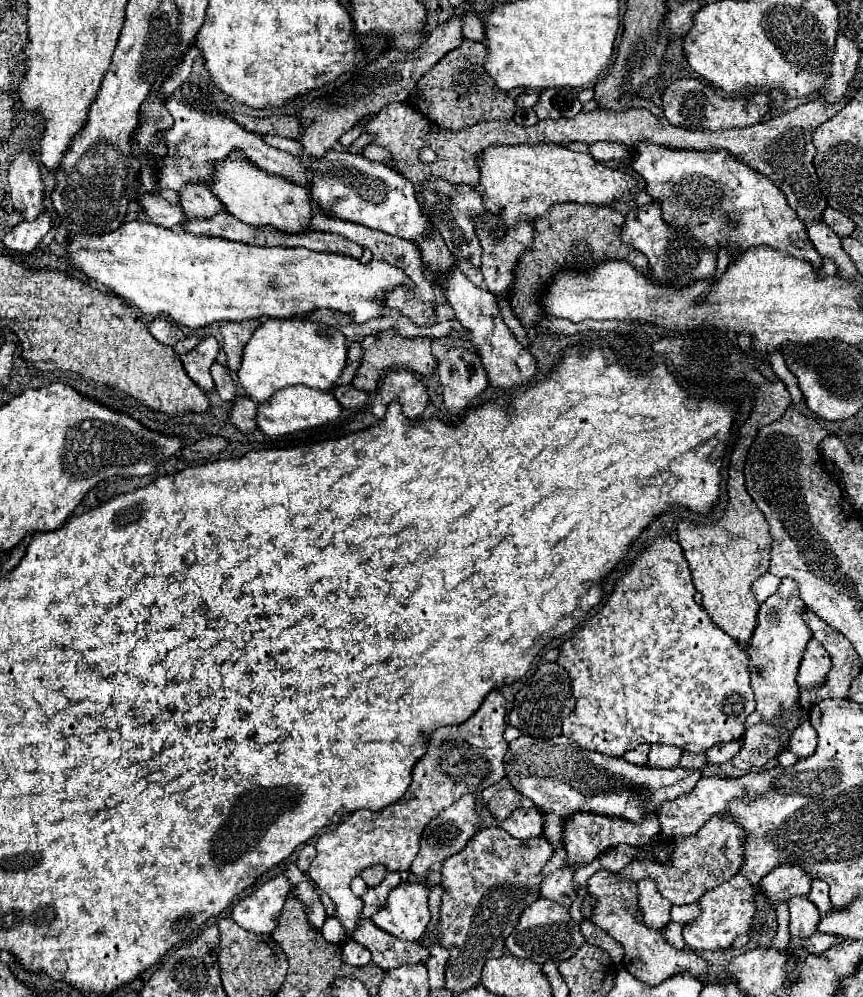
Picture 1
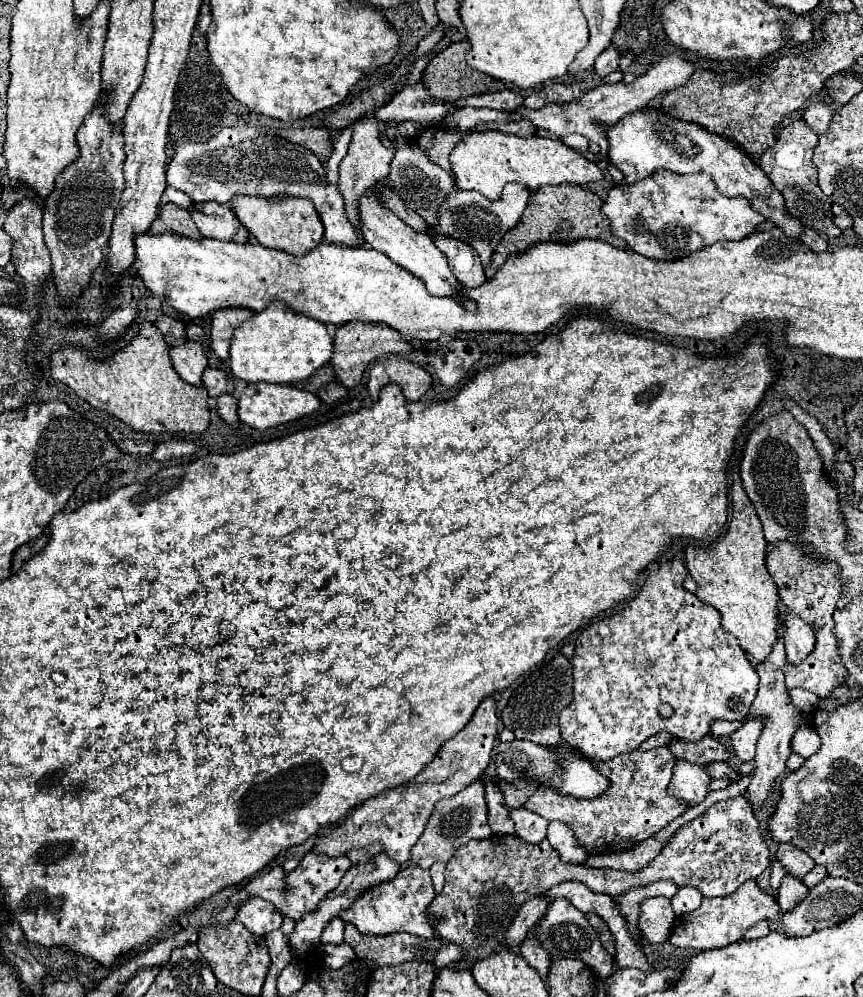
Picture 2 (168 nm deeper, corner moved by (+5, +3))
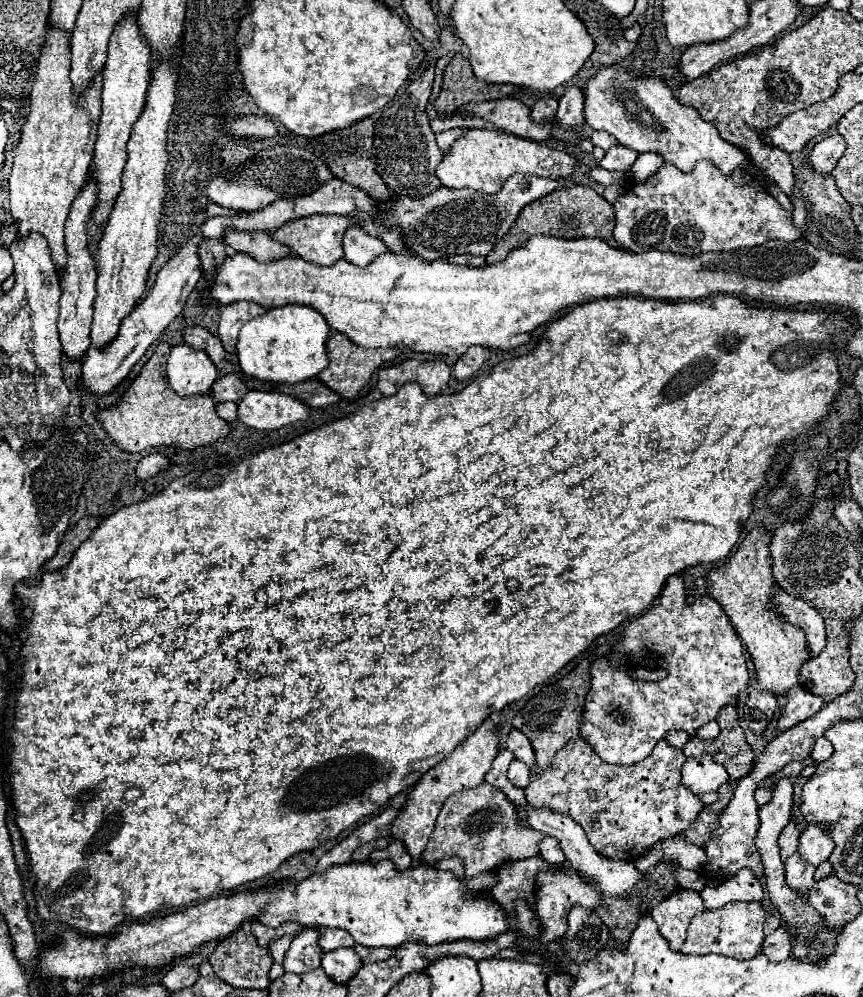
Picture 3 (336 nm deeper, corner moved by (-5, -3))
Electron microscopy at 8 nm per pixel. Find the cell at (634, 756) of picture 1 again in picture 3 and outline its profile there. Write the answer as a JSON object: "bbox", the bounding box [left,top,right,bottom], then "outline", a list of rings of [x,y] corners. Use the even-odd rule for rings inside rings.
{"bbox":[667,730,689,748],"outline":[[[671,730],[671,732],[667,734],[667,742],[669,742],[671,746],[675,746],[675,748],[683,748],[687,740],[689,740],[689,734],[683,732],[683,730]]]}

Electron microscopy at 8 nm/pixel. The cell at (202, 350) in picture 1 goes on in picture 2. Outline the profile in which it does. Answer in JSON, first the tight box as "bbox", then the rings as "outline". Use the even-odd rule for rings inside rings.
{"bbox":[169,342,209,386],"outline":[[[185,342],[181,346],[173,346],[169,356],[173,360],[173,368],[185,382],[193,386],[203,386],[201,374],[207,368],[209,360],[205,356],[201,342]]]}

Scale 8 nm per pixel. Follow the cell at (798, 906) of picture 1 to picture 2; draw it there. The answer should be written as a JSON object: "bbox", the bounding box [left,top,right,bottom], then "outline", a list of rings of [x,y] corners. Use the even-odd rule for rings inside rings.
{"bbox":[777,876,809,912],"outline":[[[785,876],[785,878],[781,880],[781,888],[779,888],[779,898],[777,898],[777,902],[779,902],[779,906],[781,906],[783,912],[791,912],[797,904],[801,904],[801,902],[805,900],[807,892],[809,892],[809,890],[807,890],[807,886],[805,886],[801,880]]]}

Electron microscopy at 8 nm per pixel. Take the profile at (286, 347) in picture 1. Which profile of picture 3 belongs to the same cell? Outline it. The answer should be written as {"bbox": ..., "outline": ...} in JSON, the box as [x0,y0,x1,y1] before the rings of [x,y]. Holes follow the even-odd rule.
{"bbox":[237,304,331,384],"outline":[[[287,304],[281,308],[271,308],[265,314],[251,318],[239,330],[237,358],[241,370],[247,376],[267,382],[297,384],[303,380],[311,380],[329,364],[325,350],[325,340],[329,332],[331,328],[323,314],[319,314],[311,306]]]}

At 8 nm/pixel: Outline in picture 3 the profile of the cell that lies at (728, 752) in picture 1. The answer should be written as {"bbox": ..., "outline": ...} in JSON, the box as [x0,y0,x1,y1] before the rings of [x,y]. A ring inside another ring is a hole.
{"bbox":[779,686,823,730],"outline":[[[795,686],[795,688],[791,688],[791,692],[787,692],[787,704],[779,718],[779,728],[787,730],[787,728],[815,716],[821,708],[823,708],[823,698],[811,694],[803,686]]]}

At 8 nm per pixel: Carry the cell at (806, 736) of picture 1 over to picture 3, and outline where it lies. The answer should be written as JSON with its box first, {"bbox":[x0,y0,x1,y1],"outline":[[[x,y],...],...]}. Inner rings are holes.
{"bbox":[811,738,833,762],"outline":[[[819,738],[819,740],[815,742],[815,746],[813,746],[811,758],[813,758],[815,762],[825,762],[825,760],[831,756],[831,752],[833,752],[831,742],[829,742],[827,738]]]}

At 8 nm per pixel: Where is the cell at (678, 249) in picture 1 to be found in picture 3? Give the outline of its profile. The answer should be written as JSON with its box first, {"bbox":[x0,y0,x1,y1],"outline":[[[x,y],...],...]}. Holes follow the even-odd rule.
{"bbox":[613,160,801,254],"outline":[[[699,160],[691,172],[681,172],[673,164],[663,164],[655,174],[651,174],[645,182],[627,180],[625,194],[613,202],[615,210],[615,240],[629,252],[675,252],[675,254],[701,254],[701,252],[727,252],[737,248],[759,246],[767,240],[799,240],[801,230],[793,224],[791,212],[783,210],[783,206],[761,188],[757,180],[753,180],[747,172],[735,170],[731,174],[723,174],[711,160]]]}

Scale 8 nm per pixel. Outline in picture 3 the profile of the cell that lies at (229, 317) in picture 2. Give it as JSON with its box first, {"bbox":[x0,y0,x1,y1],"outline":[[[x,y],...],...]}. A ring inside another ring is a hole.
{"bbox":[219,302,247,354],"outline":[[[235,302],[235,304],[227,304],[221,310],[219,316],[219,338],[225,346],[225,350],[229,354],[235,354],[235,342],[237,342],[237,334],[239,328],[243,326],[243,316],[247,316],[247,308],[245,302]]]}

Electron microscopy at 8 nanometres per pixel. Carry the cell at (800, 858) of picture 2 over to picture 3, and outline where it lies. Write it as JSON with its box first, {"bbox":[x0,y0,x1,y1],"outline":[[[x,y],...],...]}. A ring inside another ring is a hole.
{"bbox":[799,824,835,864],"outline":[[[809,824],[799,838],[799,854],[809,864],[821,864],[831,856],[833,848],[835,842],[821,824]]]}

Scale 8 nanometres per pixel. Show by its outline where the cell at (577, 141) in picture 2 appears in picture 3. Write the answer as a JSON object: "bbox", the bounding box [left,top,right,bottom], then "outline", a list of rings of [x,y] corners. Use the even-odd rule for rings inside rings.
{"bbox":[591,132,619,150],"outline":[[[593,132],[591,142],[593,142],[595,146],[603,148],[603,150],[609,150],[609,148],[613,148],[613,146],[617,146],[617,144],[619,144],[619,142],[617,142],[611,134],[607,134],[607,132]]]}

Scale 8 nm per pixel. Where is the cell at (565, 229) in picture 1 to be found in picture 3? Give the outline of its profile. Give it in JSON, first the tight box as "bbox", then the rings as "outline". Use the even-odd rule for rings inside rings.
{"bbox":[485,186,619,264],"outline":[[[561,186],[557,190],[553,190],[551,194],[527,204],[519,218],[515,220],[515,224],[511,226],[511,230],[495,244],[495,248],[485,256],[487,264],[499,262],[503,260],[513,248],[519,248],[525,244],[527,238],[535,236],[535,234],[547,234],[547,236],[563,236],[563,238],[579,238],[579,236],[589,236],[589,238],[601,238],[605,240],[609,246],[619,248],[617,240],[613,238],[613,224],[615,224],[615,216],[613,216],[613,206],[599,196],[593,188],[589,186]]]}

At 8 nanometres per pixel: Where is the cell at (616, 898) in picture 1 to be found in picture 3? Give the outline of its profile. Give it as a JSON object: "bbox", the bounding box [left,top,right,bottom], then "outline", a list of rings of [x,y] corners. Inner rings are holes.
{"bbox":[535,862,601,942],"outline":[[[565,862],[563,868],[559,868],[559,870],[539,872],[535,876],[535,912],[543,926],[541,942],[553,942],[567,932],[567,914],[573,904],[583,904],[587,908],[595,908],[601,904],[601,898],[595,888],[591,888],[589,884],[583,884],[583,880],[579,880],[579,876],[575,876],[575,870],[571,868],[569,862]]]}

